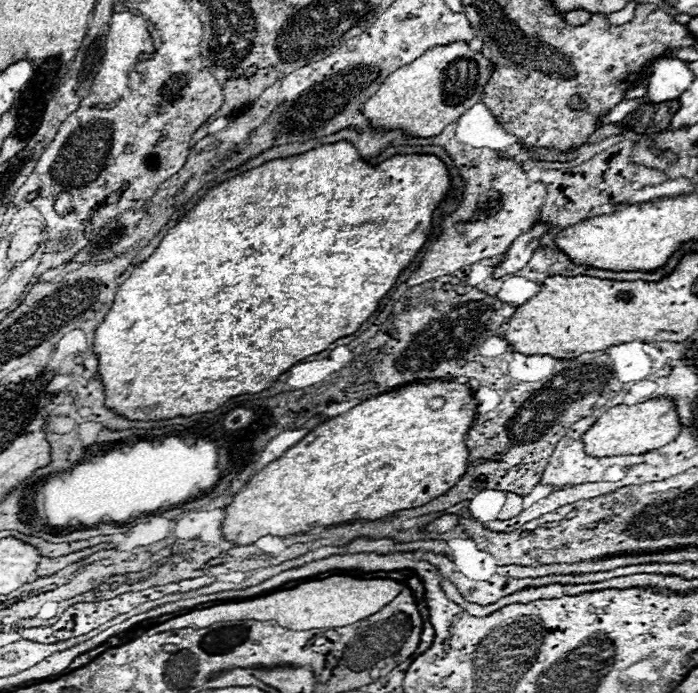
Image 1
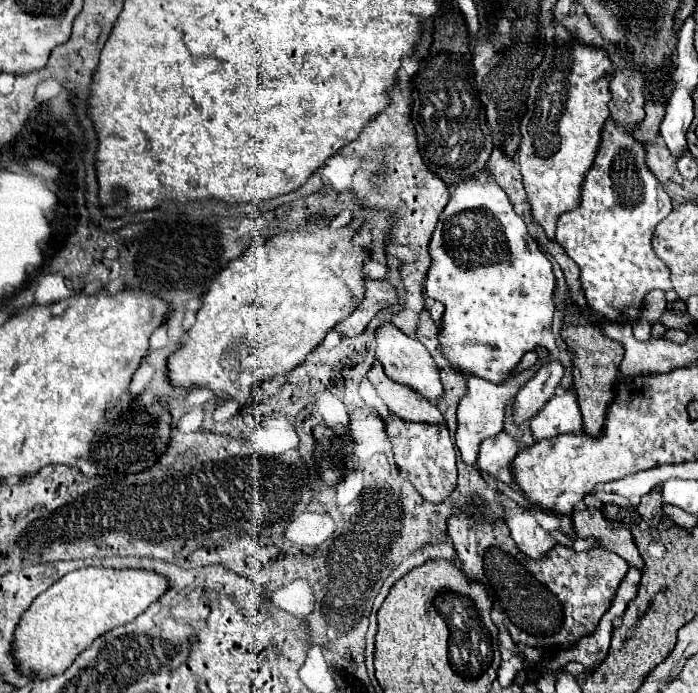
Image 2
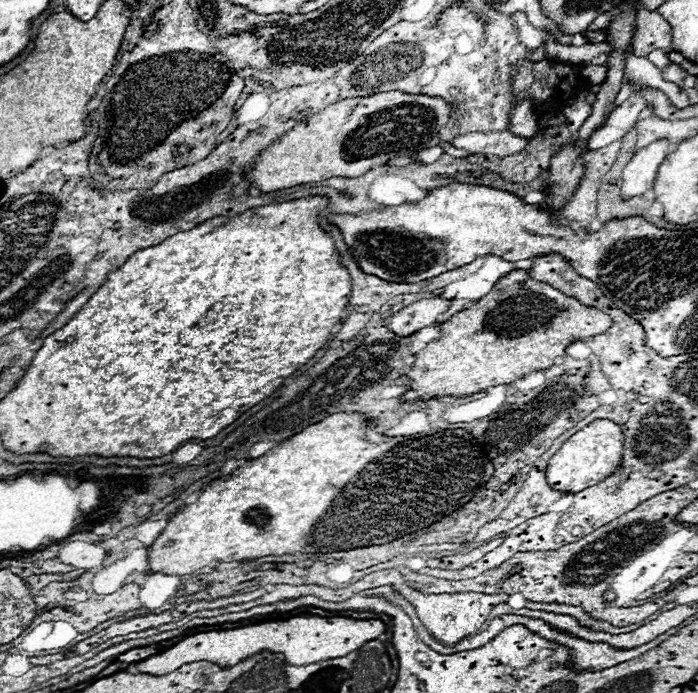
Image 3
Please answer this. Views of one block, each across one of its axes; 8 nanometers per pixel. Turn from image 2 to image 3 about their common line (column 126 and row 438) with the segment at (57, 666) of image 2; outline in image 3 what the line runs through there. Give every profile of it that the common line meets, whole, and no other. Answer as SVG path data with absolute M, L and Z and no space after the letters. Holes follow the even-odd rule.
M594 420L588 426L584 426L580 432L570 436L570 440L566 440L548 462L546 480L550 488L564 494L576 494L614 474L614 470L620 466L622 460L622 444L624 444L622 438L624 436L620 426L614 424L612 420Z

